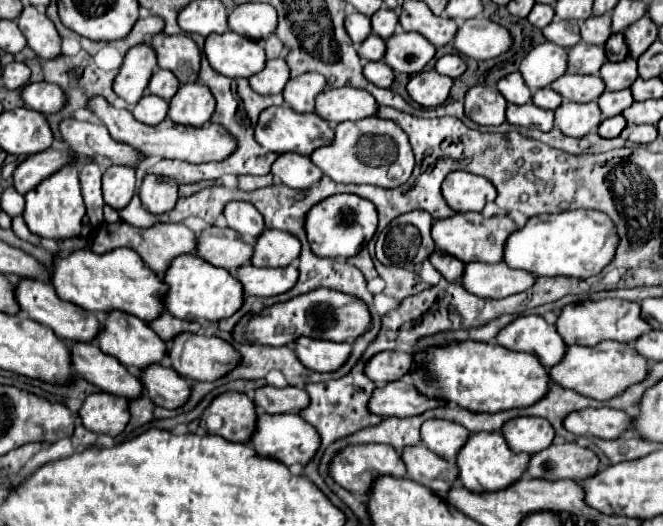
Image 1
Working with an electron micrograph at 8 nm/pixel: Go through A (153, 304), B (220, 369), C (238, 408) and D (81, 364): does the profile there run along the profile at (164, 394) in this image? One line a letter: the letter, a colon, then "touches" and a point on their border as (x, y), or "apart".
A: apart
B: touches (179, 373)
C: apart
D: touches (141, 382)

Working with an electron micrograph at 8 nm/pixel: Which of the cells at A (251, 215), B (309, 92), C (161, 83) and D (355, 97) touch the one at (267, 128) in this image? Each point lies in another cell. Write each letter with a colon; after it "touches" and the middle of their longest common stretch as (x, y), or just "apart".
A: apart
B: touches (297, 111)
C: apart
D: touches (324, 119)

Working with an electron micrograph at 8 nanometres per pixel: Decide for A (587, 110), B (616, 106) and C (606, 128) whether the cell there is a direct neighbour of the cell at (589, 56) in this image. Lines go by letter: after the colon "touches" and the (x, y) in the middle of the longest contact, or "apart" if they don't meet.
A: apart
B: apart
C: apart

